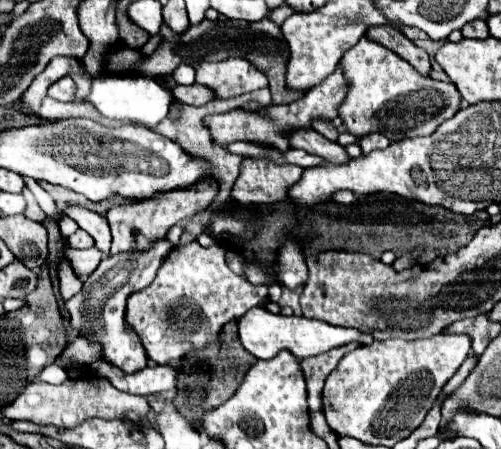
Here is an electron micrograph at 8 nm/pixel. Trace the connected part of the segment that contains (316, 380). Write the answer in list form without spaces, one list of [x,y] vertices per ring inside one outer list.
[[[345,344],[339,348],[333,348],[331,352],[325,352],[321,356],[313,356],[313,358],[303,358],[303,372],[307,378],[307,392],[309,392],[309,410],[321,410],[321,390],[325,384],[327,374],[339,364],[339,360],[355,350],[359,344]]]

